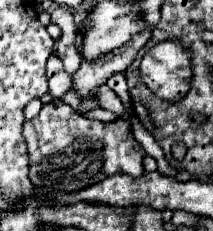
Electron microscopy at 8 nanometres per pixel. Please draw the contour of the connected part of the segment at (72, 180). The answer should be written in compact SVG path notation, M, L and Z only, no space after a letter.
M62 100L44 104L40 114L24 124L24 140L30 154L30 178L36 188L60 192L84 190L108 176L144 174L144 148L134 140L130 124L118 116L114 122L88 120Z

